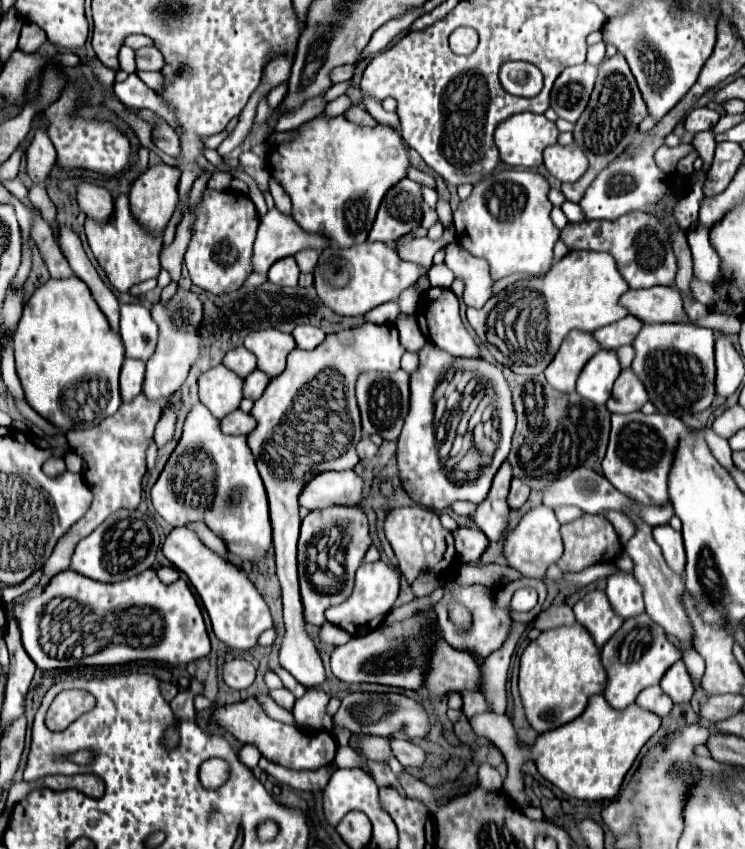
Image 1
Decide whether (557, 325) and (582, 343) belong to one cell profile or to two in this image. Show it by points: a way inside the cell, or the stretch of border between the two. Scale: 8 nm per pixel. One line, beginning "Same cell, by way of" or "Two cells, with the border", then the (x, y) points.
Two cells, with the border (544, 373), (544, 370), (554, 359), (556, 352), (560, 349), (562, 340), (572, 330), (592, 333)

